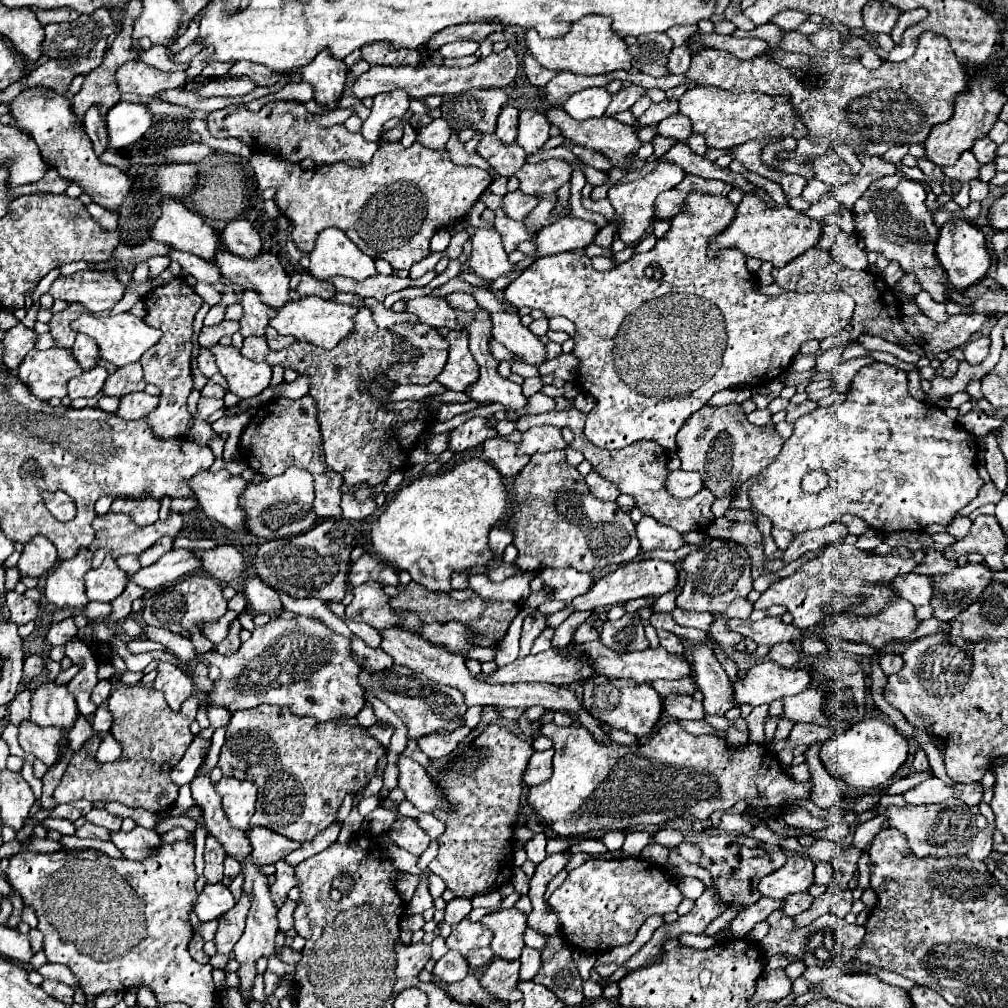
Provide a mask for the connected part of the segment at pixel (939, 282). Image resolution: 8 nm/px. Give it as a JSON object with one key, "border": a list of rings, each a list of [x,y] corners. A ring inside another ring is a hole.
{"border":[[[903,172],[875,180],[869,190],[857,200],[857,232],[865,240],[867,252],[879,252],[889,262],[897,262],[905,274],[917,276],[917,282],[935,302],[949,300],[947,272],[935,256],[935,244],[939,228],[933,222],[933,212],[925,206],[925,188],[919,182],[909,180]],[[861,214],[861,216],[859,216]]]}

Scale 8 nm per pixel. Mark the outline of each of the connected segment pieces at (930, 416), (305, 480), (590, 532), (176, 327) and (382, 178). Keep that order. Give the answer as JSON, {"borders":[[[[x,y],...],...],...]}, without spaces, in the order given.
{"borders":[[[[877,362],[857,372],[845,402],[817,408],[795,422],[793,436],[783,444],[783,450],[769,468],[759,474],[761,482],[749,486],[751,510],[767,516],[775,528],[785,528],[793,534],[823,528],[843,514],[855,514],[871,528],[889,533],[922,531],[927,524],[947,526],[983,486],[977,472],[977,450],[971,446],[973,442],[975,438],[955,420],[947,418],[937,404],[911,398],[907,392],[907,374],[903,370]]],[[[287,468],[281,476],[269,478],[261,484],[251,484],[241,496],[241,506],[245,506],[247,510],[247,524],[251,534],[265,540],[277,540],[307,532],[317,522],[317,514],[313,512],[313,500],[313,476],[301,468]]],[[[563,450],[535,454],[513,482],[515,514],[513,532],[519,556],[515,564],[521,570],[539,572],[545,568],[573,566],[579,572],[619,566],[639,554],[635,524],[617,502],[595,498],[575,466],[567,464]]],[[[175,278],[167,286],[153,288],[153,292],[145,298],[147,304],[147,316],[145,324],[151,328],[159,328],[163,332],[161,340],[151,346],[143,356],[141,356],[141,366],[145,372],[145,382],[155,384],[161,390],[159,396],[159,406],[147,416],[147,422],[153,426],[153,430],[161,438],[177,438],[179,434],[183,436],[187,430],[187,422],[193,418],[187,410],[187,396],[189,396],[189,384],[193,384],[191,376],[191,336],[193,336],[193,318],[197,310],[203,306],[201,296],[193,292],[191,286],[183,282],[183,278]]],[[[385,142],[365,168],[333,164],[317,166],[315,170],[295,168],[293,172],[289,172],[285,160],[267,154],[251,154],[249,164],[253,166],[255,180],[261,190],[277,188],[275,202],[281,214],[285,214],[293,222],[291,238],[301,252],[309,254],[315,248],[317,236],[325,228],[335,226],[343,230],[361,252],[371,258],[383,258],[397,270],[409,270],[415,262],[427,258],[431,254],[429,242],[435,230],[453,226],[455,222],[463,220],[463,216],[467,216],[471,206],[479,200],[479,196],[489,188],[493,180],[489,172],[475,166],[455,166],[445,150],[429,150],[419,142],[413,142],[411,148],[403,148],[401,142]]]]}

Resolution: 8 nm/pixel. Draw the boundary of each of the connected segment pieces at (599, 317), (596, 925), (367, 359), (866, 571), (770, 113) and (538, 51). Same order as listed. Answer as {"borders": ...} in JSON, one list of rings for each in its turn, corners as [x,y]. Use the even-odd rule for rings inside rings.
{"borders":[[[[691,192],[685,200],[685,212],[677,214],[671,220],[671,228],[665,234],[665,238],[657,240],[653,250],[645,254],[633,254],[627,262],[607,270],[597,272],[591,266],[591,258],[587,258],[581,250],[577,252],[565,252],[557,256],[547,256],[535,260],[525,272],[513,280],[505,290],[505,300],[519,308],[529,306],[535,310],[541,310],[545,316],[563,316],[569,318],[575,328],[575,350],[573,354],[581,360],[579,366],[579,382],[585,394],[591,394],[595,398],[595,408],[587,414],[587,422],[583,428],[583,434],[589,442],[593,442],[597,448],[617,450],[625,448],[637,440],[655,440],[659,446],[663,446],[667,452],[675,452],[675,436],[685,424],[685,420],[703,408],[709,398],[725,388],[731,386],[751,386],[759,388],[767,382],[773,382],[779,374],[783,374],[789,366],[795,354],[799,352],[801,344],[805,340],[823,340],[827,336],[833,336],[847,328],[855,302],[845,292],[813,292],[813,294],[799,294],[799,292],[785,292],[781,296],[767,296],[757,292],[759,288],[755,276],[745,266],[745,256],[737,250],[721,250],[717,258],[707,258],[707,240],[715,236],[717,232],[723,232],[725,226],[735,216],[735,206],[725,196],[709,196]],[[673,292],[681,292],[681,296],[701,296],[701,300],[709,300],[717,312],[721,312],[721,320],[725,320],[725,356],[721,356],[721,368],[717,368],[717,376],[713,376],[713,384],[705,384],[705,388],[697,388],[697,392],[689,392],[689,396],[673,396],[673,400],[661,400],[659,396],[641,396],[643,392],[633,392],[621,376],[617,376],[617,368],[613,368],[613,340],[617,340],[617,328],[625,324],[625,316],[633,316],[641,304],[649,304],[649,300],[661,300],[661,296],[673,296]]],[[[639,858],[589,860],[569,872],[567,880],[549,896],[549,904],[561,916],[565,938],[571,946],[591,952],[605,952],[629,944],[651,914],[675,912],[683,894],[677,884],[655,864]]],[[[369,308],[359,310],[359,314],[355,316],[355,324],[357,332],[353,332],[349,340],[343,340],[333,350],[313,348],[313,344],[295,342],[291,346],[291,358],[287,358],[287,350],[273,352],[265,344],[263,336],[255,336],[245,338],[241,354],[255,362],[267,362],[269,366],[279,364],[283,368],[293,368],[297,374],[309,376],[309,394],[317,400],[317,422],[321,428],[327,468],[341,474],[347,486],[367,484],[369,488],[373,488],[385,482],[391,472],[411,466],[409,452],[417,444],[419,436],[429,430],[435,420],[429,414],[431,396],[417,402],[391,402],[385,398],[375,398],[371,394],[373,384],[381,386],[391,394],[397,384],[391,382],[391,386],[383,386],[381,382],[377,382],[375,376],[387,378],[387,372],[393,364],[413,362],[421,356],[421,352],[411,344],[401,344],[397,334],[379,328],[371,318]],[[397,344],[401,344],[401,352],[395,350]]],[[[845,542],[829,544],[815,558],[803,562],[791,576],[781,578],[779,582],[771,584],[753,606],[769,608],[773,604],[783,604],[789,610],[789,614],[793,616],[795,626],[799,630],[821,624],[821,620],[825,620],[823,604],[829,604],[835,596],[847,596],[847,598],[865,596],[865,602],[861,602],[861,606],[859,606],[861,616],[877,614],[877,612],[881,612],[881,608],[885,608],[885,604],[889,600],[897,598],[897,596],[893,596],[893,592],[889,592],[889,588],[885,588],[885,584],[889,584],[889,580],[893,580],[893,576],[909,574],[915,568],[915,564],[917,564],[915,560],[911,560],[911,558],[905,560],[897,554],[877,556],[877,554],[865,554],[857,546],[851,546]]],[[[693,86],[679,98],[679,112],[689,116],[693,132],[703,134],[709,148],[733,148],[749,140],[763,138],[805,138],[807,126],[791,106],[789,96],[763,94],[733,94],[713,86]]],[[[585,16],[577,24],[573,24],[571,32],[561,38],[541,38],[537,30],[527,30],[527,48],[533,58],[549,70],[555,72],[573,72],[573,74],[607,74],[613,70],[631,70],[631,54],[627,52],[627,44],[621,36],[609,28],[609,20],[605,16]]]]}

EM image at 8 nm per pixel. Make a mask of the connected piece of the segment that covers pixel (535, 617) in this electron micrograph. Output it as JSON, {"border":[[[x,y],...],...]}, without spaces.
{"border":[[[538,611],[525,618],[522,625],[518,658],[525,658],[530,654],[534,640],[546,627],[546,616],[543,616]]]}

